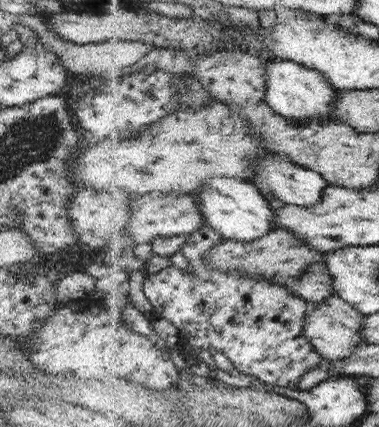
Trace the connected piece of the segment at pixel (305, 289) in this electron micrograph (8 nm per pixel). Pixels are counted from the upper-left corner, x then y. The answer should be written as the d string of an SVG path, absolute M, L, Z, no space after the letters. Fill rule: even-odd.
M325 261L312 262L309 272L292 280L290 286L293 293L297 293L311 304L321 304L323 300L338 295L333 273Z

